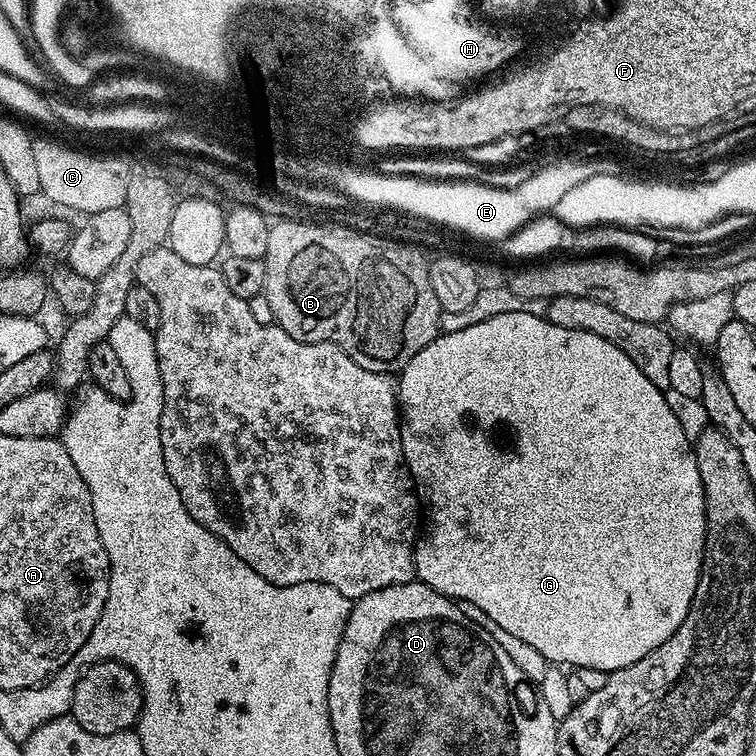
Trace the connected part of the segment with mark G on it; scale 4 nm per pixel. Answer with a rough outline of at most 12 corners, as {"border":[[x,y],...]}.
{"border":[[525,312],[399,373],[416,579],[553,665],[690,610],[702,478]]}

